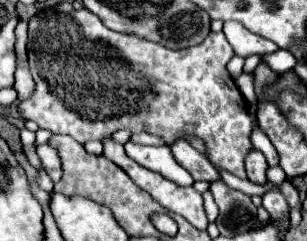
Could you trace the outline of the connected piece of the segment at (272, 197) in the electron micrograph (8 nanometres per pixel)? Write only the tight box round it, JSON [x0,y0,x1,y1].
[262,191,290,223]

